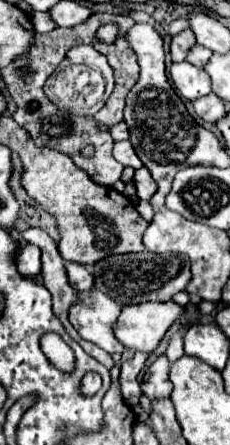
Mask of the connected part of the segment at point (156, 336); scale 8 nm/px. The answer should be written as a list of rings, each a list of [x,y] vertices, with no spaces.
[[[143,302],[143,304],[127,304],[121,310],[121,316],[117,318],[117,324],[113,328],[115,338],[123,344],[125,352],[123,358],[119,360],[119,366],[123,364],[123,360],[131,360],[131,356],[135,356],[135,352],[153,352],[157,348],[157,344],[161,342],[161,338],[165,336],[167,328],[173,324],[173,320],[183,312],[183,308],[175,302]]]

